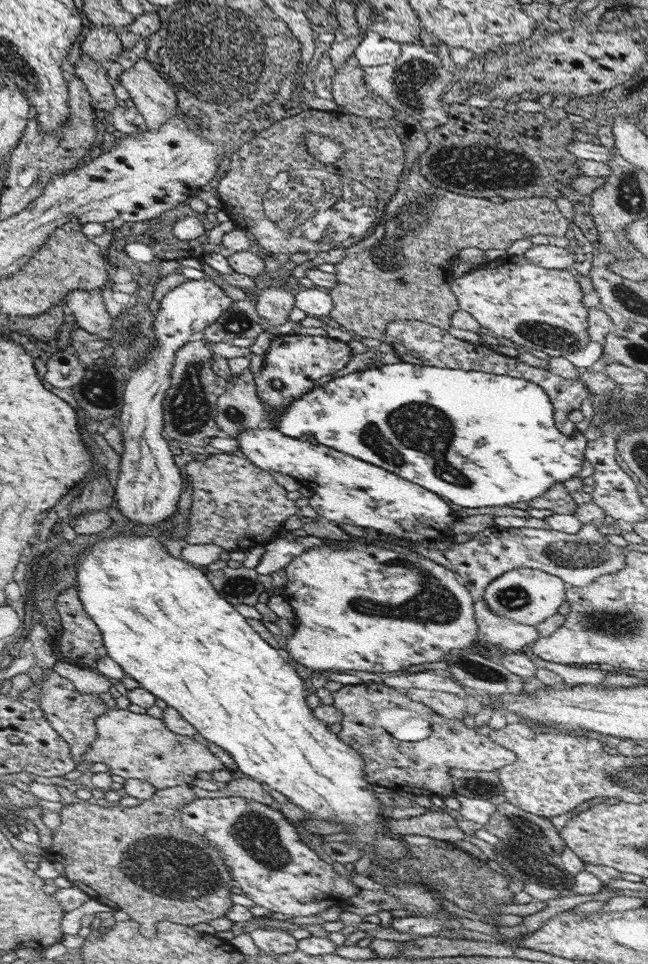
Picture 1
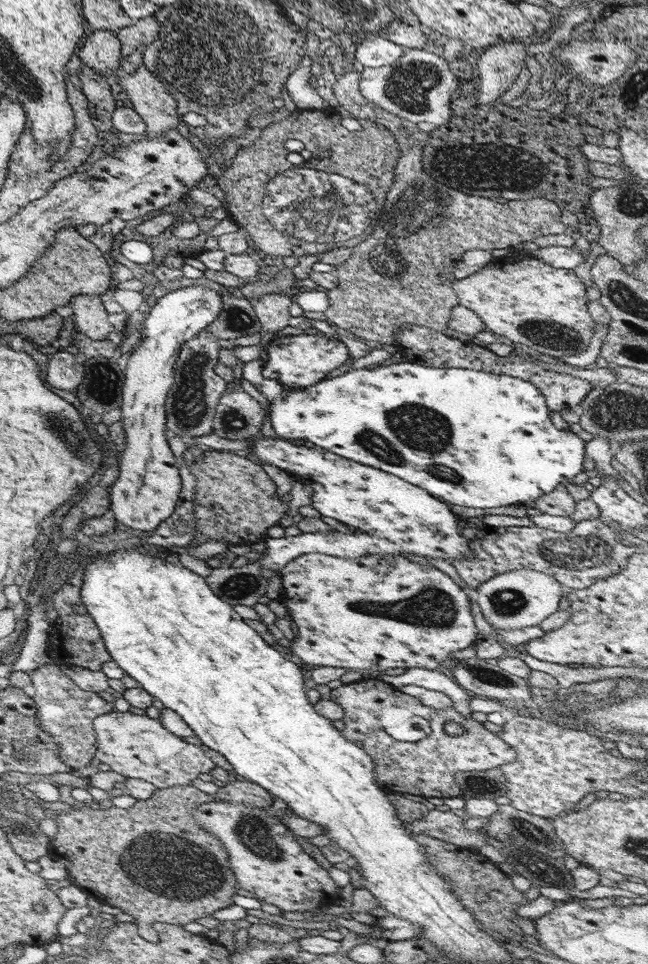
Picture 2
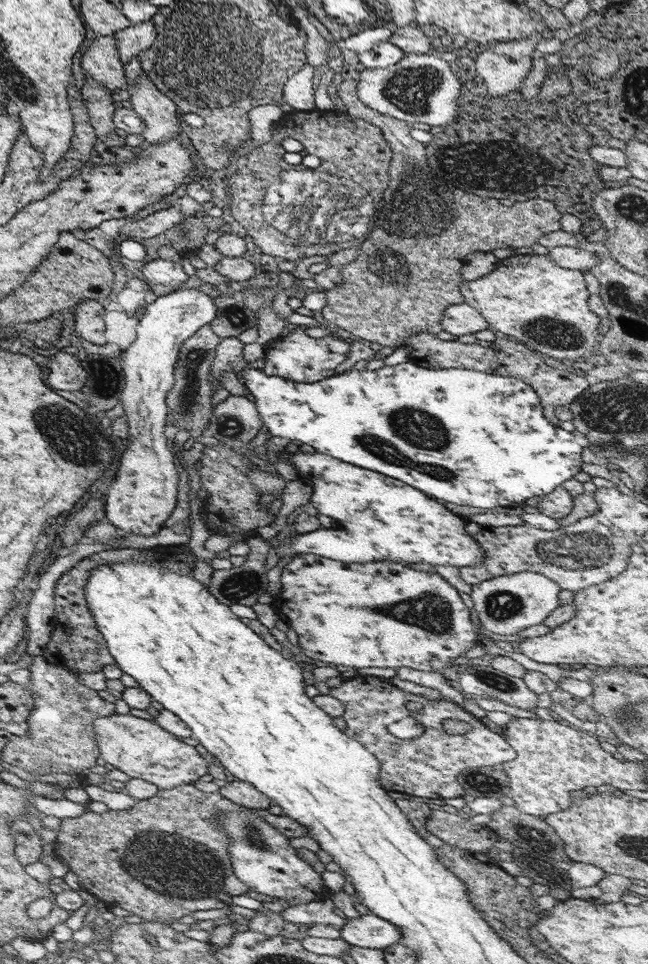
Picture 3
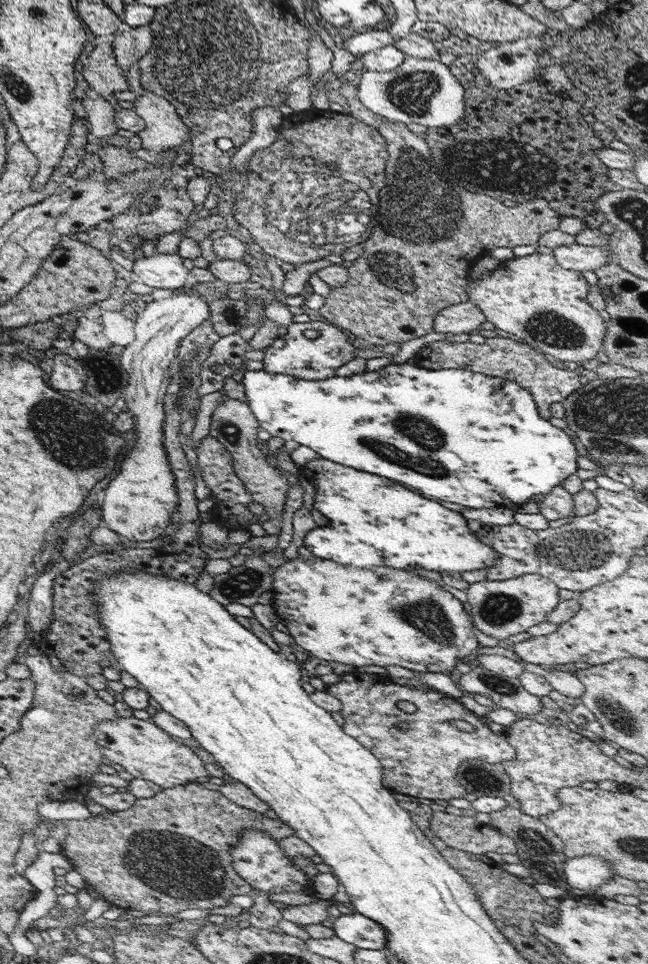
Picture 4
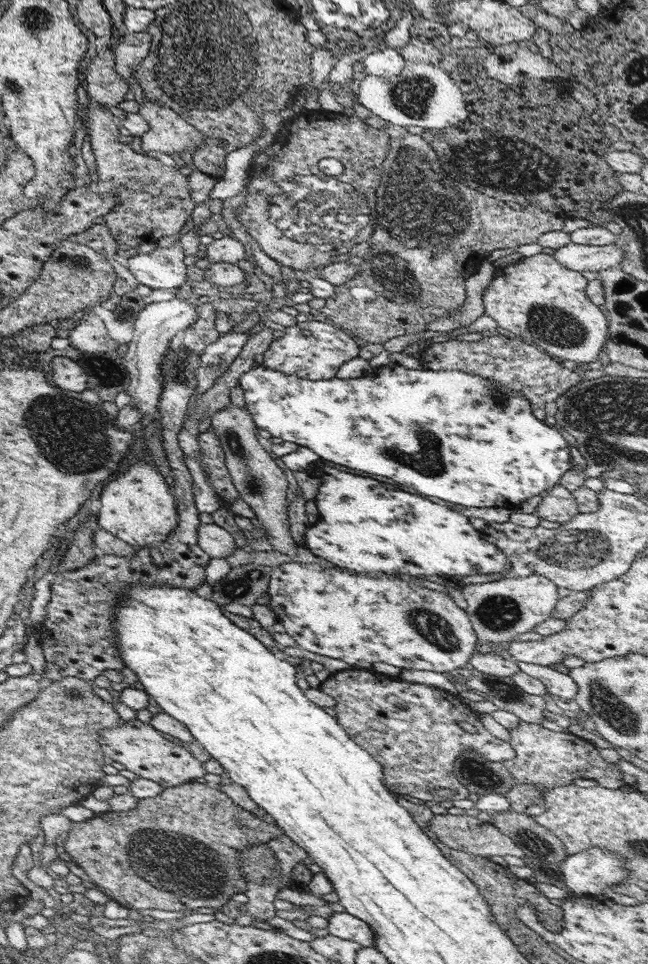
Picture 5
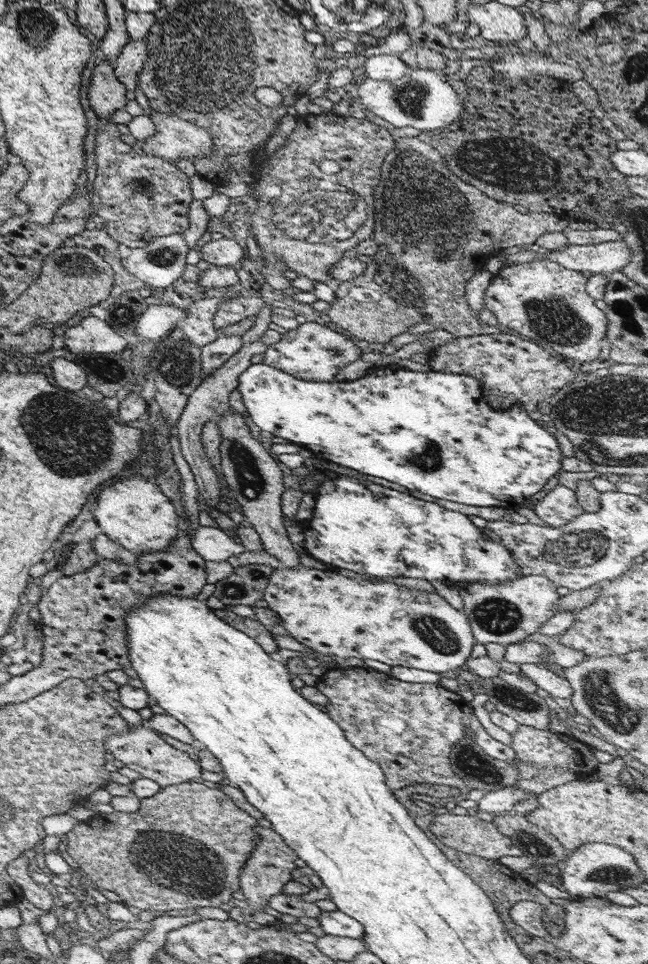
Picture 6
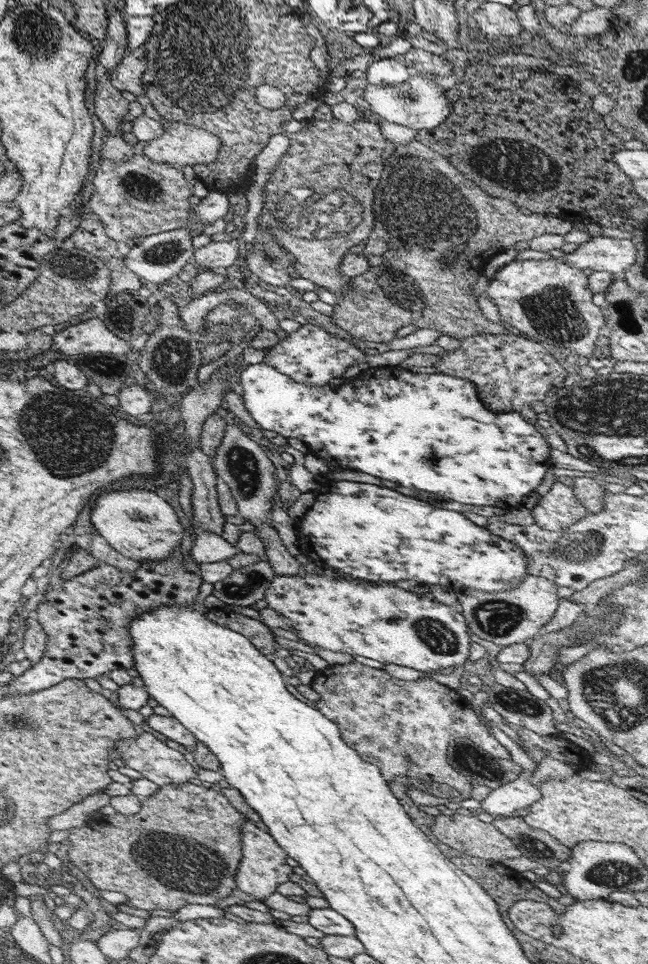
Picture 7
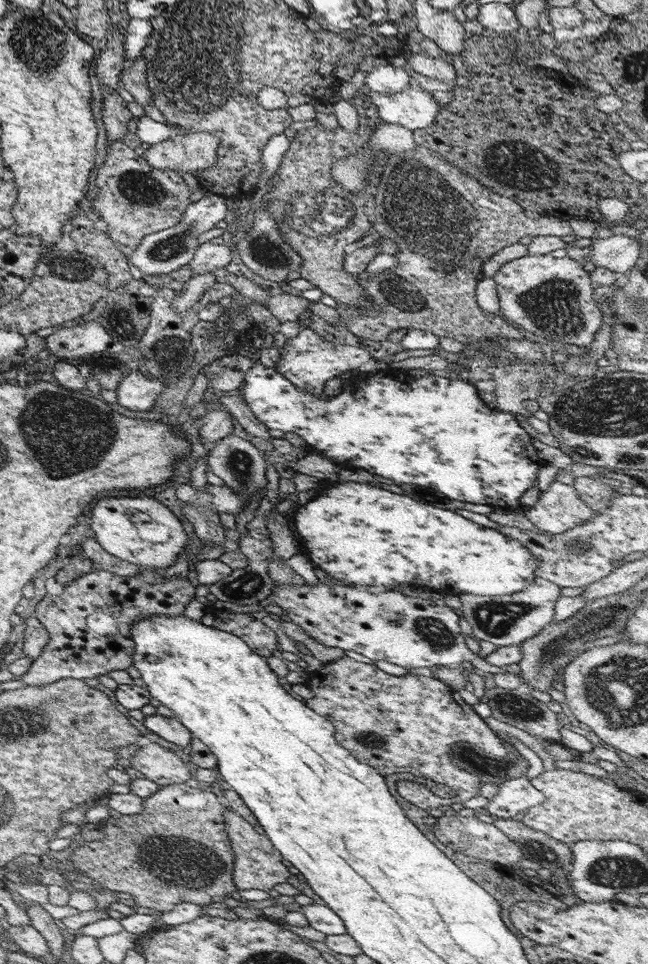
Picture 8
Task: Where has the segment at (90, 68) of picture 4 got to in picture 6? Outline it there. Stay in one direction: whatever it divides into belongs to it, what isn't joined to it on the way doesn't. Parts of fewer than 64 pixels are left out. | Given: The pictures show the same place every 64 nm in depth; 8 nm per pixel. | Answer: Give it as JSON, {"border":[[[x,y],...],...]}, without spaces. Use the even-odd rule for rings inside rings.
{"border":[[[98,57],[91,68],[91,79],[87,88],[87,98],[96,115],[109,119],[114,110],[123,110],[127,101],[126,88],[114,76],[113,64]]]}

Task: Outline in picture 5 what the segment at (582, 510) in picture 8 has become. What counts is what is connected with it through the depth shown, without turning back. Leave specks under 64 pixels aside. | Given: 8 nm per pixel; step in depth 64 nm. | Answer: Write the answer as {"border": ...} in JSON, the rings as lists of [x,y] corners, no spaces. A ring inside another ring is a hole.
{"border":[[[558,484],[547,491],[535,508],[538,518],[559,523],[567,522],[578,512],[572,492]]]}

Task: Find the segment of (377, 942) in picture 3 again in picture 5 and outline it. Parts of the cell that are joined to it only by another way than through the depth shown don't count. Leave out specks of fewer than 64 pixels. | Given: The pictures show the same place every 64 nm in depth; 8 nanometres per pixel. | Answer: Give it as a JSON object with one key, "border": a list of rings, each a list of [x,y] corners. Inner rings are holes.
{"border":[[[333,913],[328,919],[327,934],[355,942],[361,947],[373,947],[375,936],[369,924],[346,913]]]}

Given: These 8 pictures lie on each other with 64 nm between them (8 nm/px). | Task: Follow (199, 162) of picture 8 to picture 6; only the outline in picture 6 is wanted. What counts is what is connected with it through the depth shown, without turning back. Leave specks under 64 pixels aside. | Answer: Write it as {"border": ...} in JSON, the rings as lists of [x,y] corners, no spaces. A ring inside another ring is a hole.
{"border":[[[149,109],[146,116],[155,124],[155,133],[143,140],[141,150],[144,154],[177,162],[181,158],[191,161],[213,151],[213,138],[203,128],[175,114],[161,113],[155,109]]]}

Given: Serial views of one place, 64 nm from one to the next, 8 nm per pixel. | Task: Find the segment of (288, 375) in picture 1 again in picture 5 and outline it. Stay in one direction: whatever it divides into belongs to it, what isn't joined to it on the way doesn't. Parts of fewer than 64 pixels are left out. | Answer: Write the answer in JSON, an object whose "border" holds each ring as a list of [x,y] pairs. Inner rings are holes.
{"border":[[[305,321],[287,326],[283,336],[273,339],[262,354],[260,366],[277,370],[307,380],[327,380],[335,376],[337,368],[355,358],[358,346],[349,334],[330,323]],[[301,330],[309,330],[309,336],[303,336]]]}

